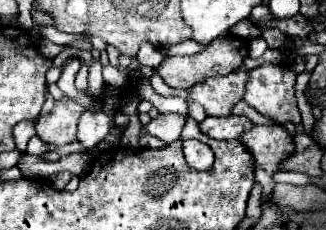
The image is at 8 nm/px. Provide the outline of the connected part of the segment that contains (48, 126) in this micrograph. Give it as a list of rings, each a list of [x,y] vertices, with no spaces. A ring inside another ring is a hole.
[[[70,97],[56,101],[54,109],[46,117],[36,119],[36,133],[42,141],[52,145],[66,145],[76,141],[76,125],[84,107],[80,107]]]

